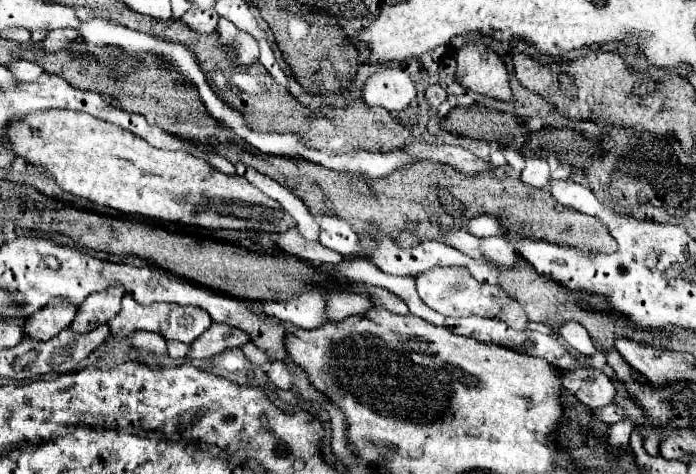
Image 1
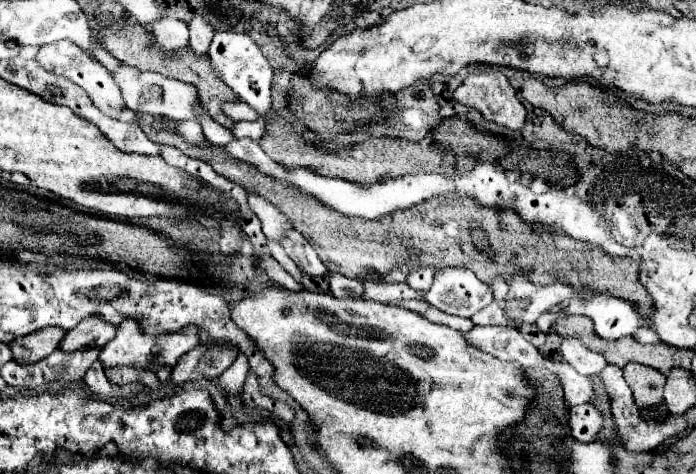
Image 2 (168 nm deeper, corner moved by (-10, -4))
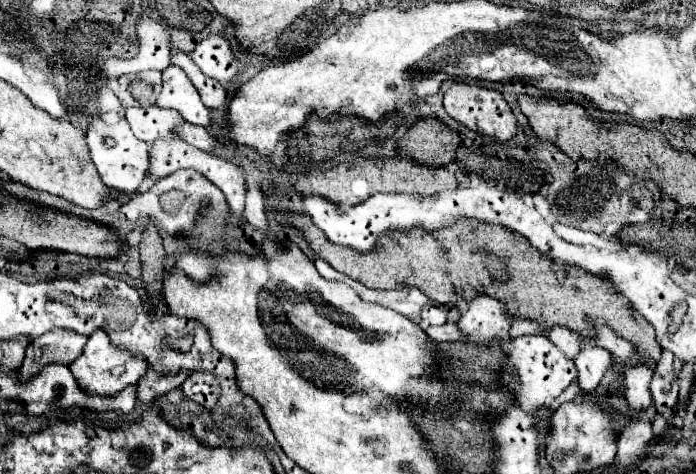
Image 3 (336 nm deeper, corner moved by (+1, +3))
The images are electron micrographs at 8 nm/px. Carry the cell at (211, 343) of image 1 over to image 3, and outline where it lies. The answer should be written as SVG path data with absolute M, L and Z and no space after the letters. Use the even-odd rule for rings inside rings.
M148 369L148 373L136 383L136 399L140 403L152 403L156 397L166 395L168 391L180 387L188 373L176 373L176 375L160 375Z

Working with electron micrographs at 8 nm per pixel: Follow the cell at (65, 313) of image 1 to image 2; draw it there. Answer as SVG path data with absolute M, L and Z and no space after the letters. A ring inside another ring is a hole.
M41 328L39 332L31 332L19 340L11 342L11 350L13 350L13 358L17 362L37 362L45 356L49 356L59 342L63 340L67 332L63 332L63 328Z

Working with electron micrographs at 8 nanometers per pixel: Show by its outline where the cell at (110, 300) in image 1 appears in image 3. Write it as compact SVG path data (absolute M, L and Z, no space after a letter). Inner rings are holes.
M52 329L30 341L26 357L20 365L20 381L36 377L50 363L72 363L86 345L88 337L68 329Z

